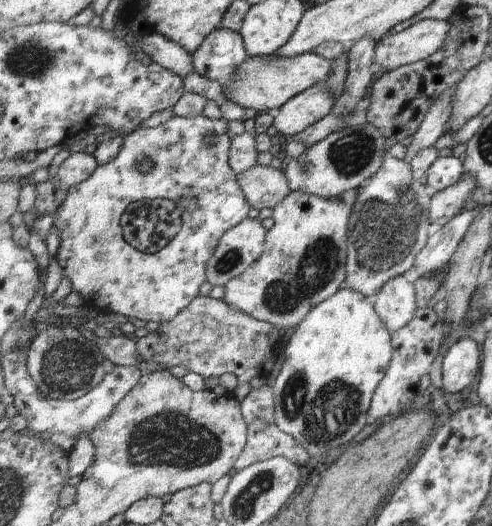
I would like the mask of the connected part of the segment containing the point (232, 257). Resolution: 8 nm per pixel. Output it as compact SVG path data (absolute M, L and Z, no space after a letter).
M246 218L228 230L207 263L207 281L212 286L225 286L242 275L264 253L268 232L258 218Z

